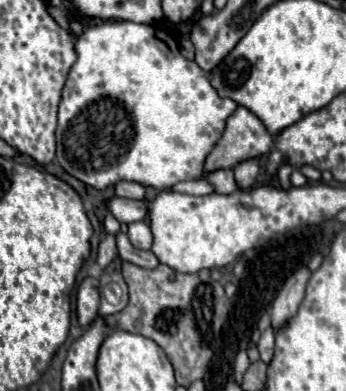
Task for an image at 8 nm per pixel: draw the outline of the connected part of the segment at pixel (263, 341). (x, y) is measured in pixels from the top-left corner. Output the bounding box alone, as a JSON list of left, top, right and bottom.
[258,327,274,363]

